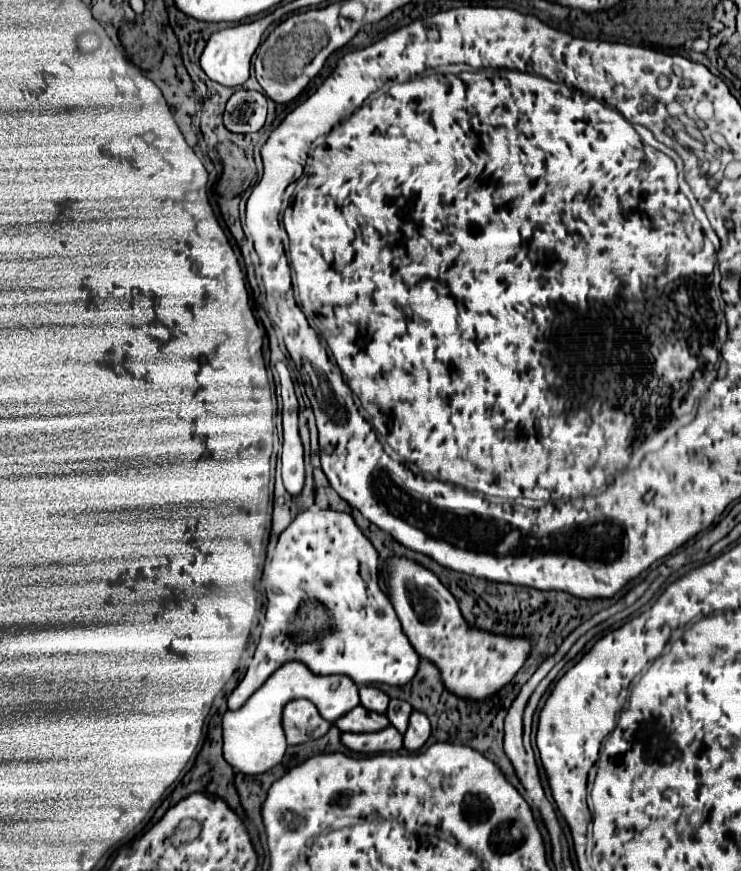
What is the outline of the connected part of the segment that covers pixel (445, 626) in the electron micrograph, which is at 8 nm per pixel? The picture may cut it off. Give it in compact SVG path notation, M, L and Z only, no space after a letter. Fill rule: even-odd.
M407 560L389 564L387 584L391 590L393 608L411 646L421 658L431 660L439 668L443 684L457 698L467 698L473 702L493 698L527 662L533 646L529 638L507 638L503 634L471 628L465 622L457 600L427 568Z

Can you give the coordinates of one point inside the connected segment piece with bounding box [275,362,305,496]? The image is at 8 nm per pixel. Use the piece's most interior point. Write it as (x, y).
(293, 474)

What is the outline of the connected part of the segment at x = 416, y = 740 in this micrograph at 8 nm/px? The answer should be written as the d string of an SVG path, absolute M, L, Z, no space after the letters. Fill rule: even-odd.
M413 710L411 720L409 720L409 728L405 732L405 748L407 750L419 750L427 742L429 734L431 734L429 718L423 712Z

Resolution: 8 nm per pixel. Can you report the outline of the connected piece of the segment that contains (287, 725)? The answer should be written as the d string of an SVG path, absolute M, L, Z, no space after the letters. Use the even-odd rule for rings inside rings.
M291 700L283 710L283 730L287 744L301 744L307 740L321 738L329 730L329 722L321 718L315 704L309 700Z

